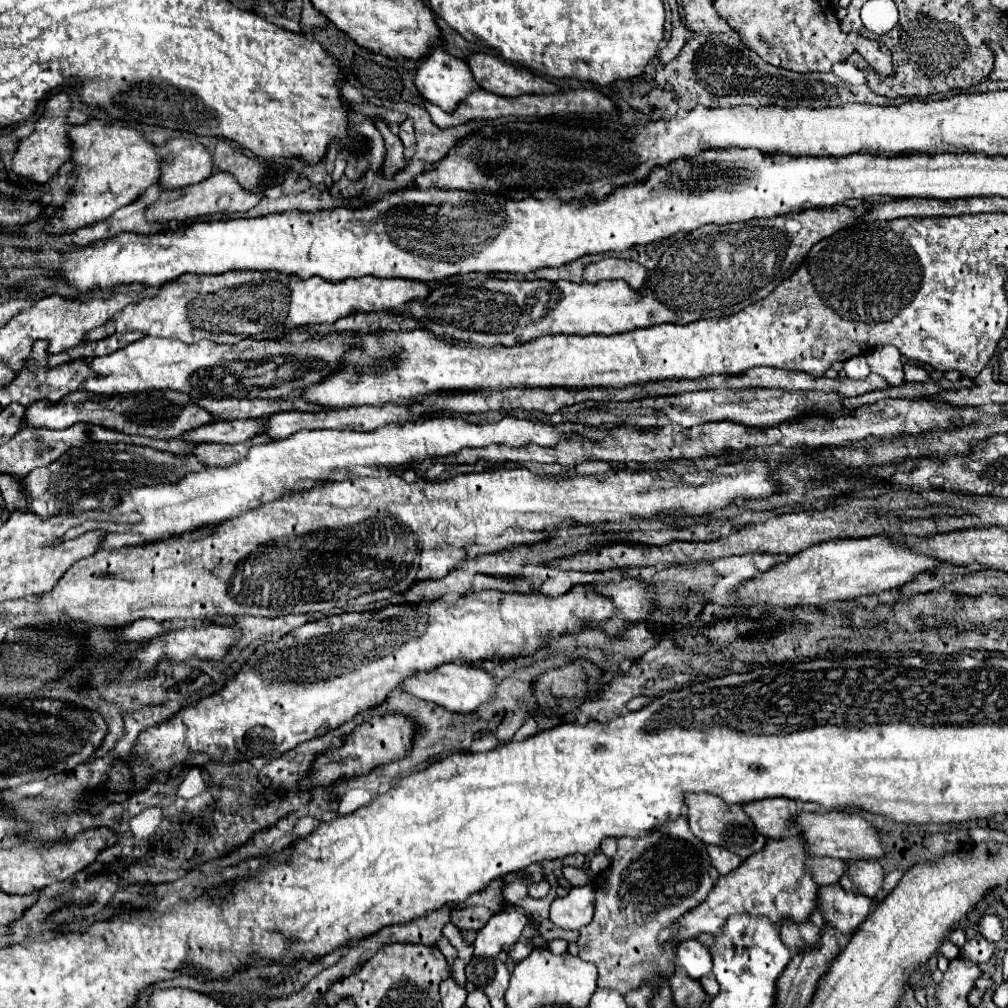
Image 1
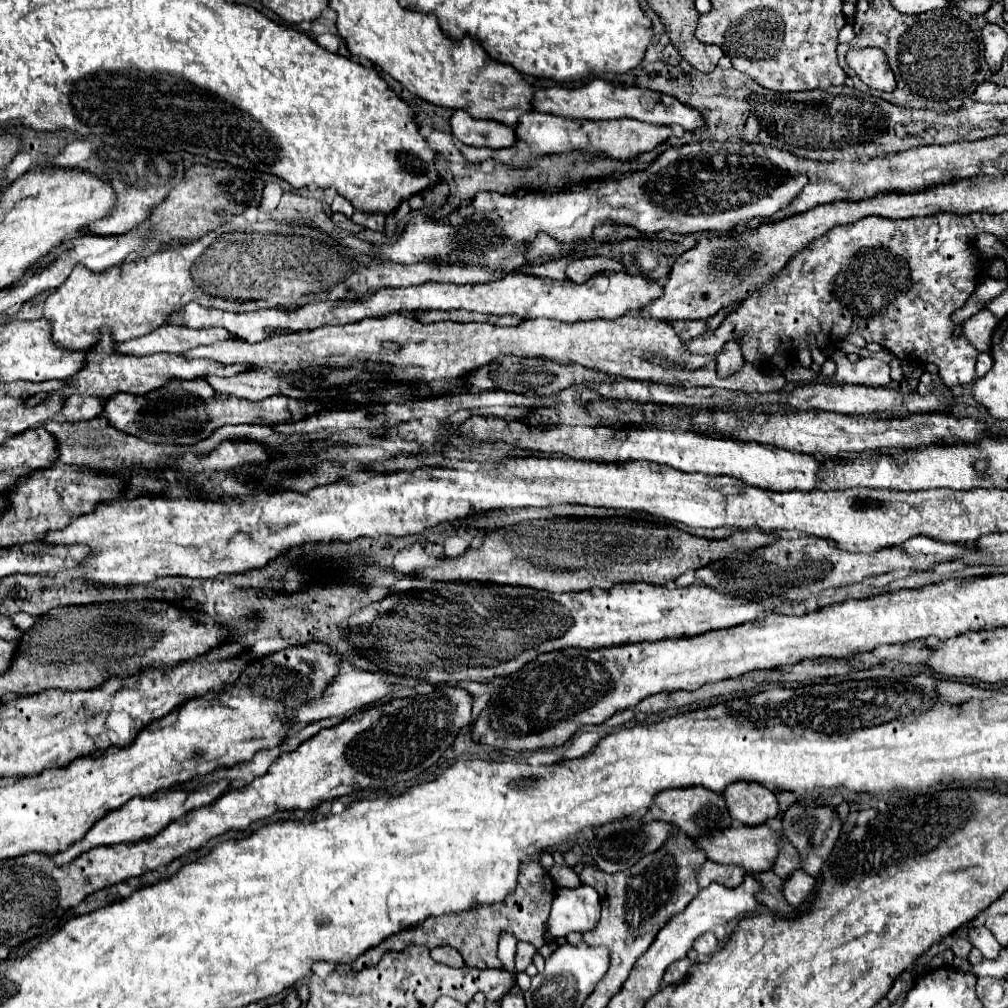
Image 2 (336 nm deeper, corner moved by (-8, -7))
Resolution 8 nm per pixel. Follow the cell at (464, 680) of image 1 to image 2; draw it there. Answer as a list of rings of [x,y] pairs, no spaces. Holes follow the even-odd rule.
[[[355,668],[351,672],[341,672],[337,676],[337,682],[333,682],[333,686],[329,688],[329,694],[325,694],[325,698],[321,698],[321,702],[313,702],[313,706],[303,706],[295,714],[293,724],[297,724],[297,722],[317,722],[317,720],[323,720],[323,718],[347,714],[351,710],[361,710],[361,708],[371,706],[377,700],[393,694],[393,690],[395,690],[395,684],[387,682],[383,674],[367,672],[367,670],[359,670],[359,668]]]

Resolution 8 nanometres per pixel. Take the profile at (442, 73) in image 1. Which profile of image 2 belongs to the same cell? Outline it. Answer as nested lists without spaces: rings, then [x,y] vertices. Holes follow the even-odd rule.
[[[455,110],[451,116],[453,136],[467,146],[501,148],[513,144],[513,128],[495,120],[475,120],[465,110]]]

